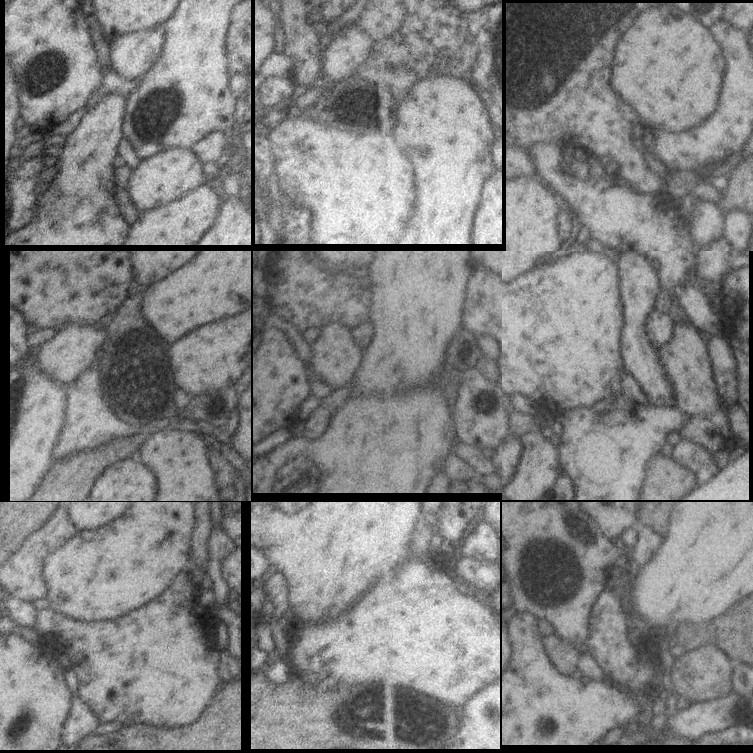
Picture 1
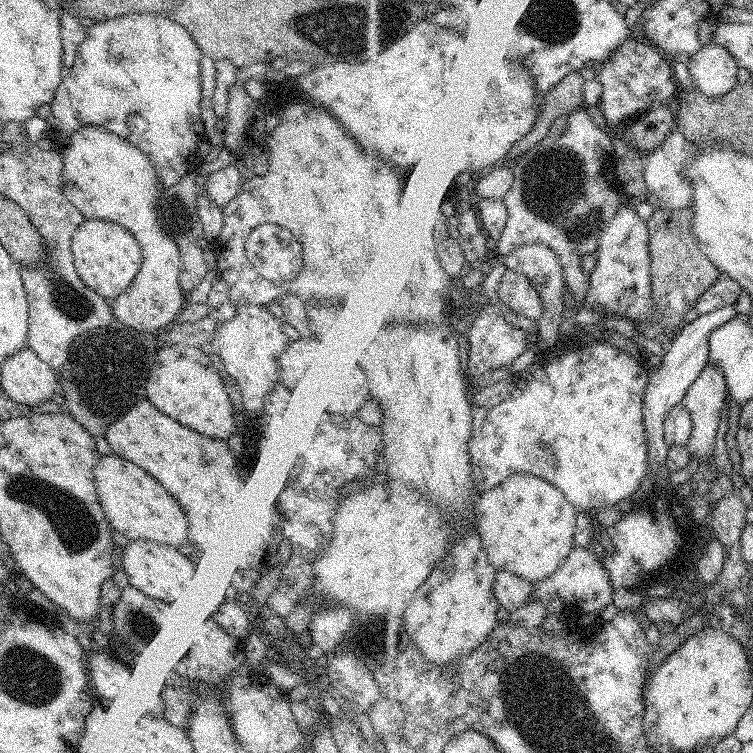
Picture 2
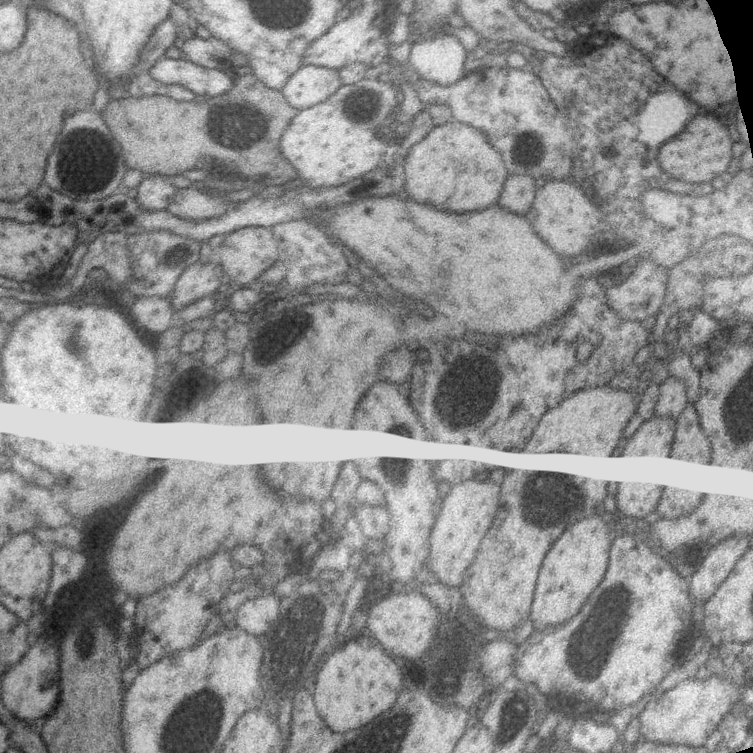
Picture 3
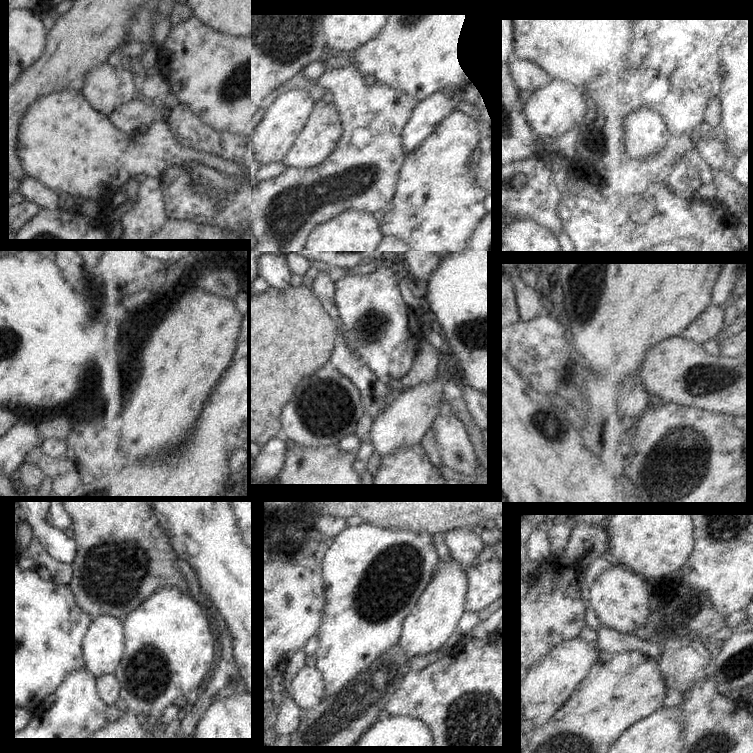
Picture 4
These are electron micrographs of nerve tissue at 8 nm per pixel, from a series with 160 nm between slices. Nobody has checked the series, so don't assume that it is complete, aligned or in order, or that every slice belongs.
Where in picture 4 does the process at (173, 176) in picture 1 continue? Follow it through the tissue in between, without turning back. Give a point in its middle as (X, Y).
(285, 121)

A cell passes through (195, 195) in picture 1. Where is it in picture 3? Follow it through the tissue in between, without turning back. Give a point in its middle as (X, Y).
(576, 566)

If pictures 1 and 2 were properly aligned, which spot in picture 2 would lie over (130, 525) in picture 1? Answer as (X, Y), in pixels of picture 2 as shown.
(130, 226)

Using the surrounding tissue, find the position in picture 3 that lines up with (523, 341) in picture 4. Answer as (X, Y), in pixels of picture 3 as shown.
(302, 266)

